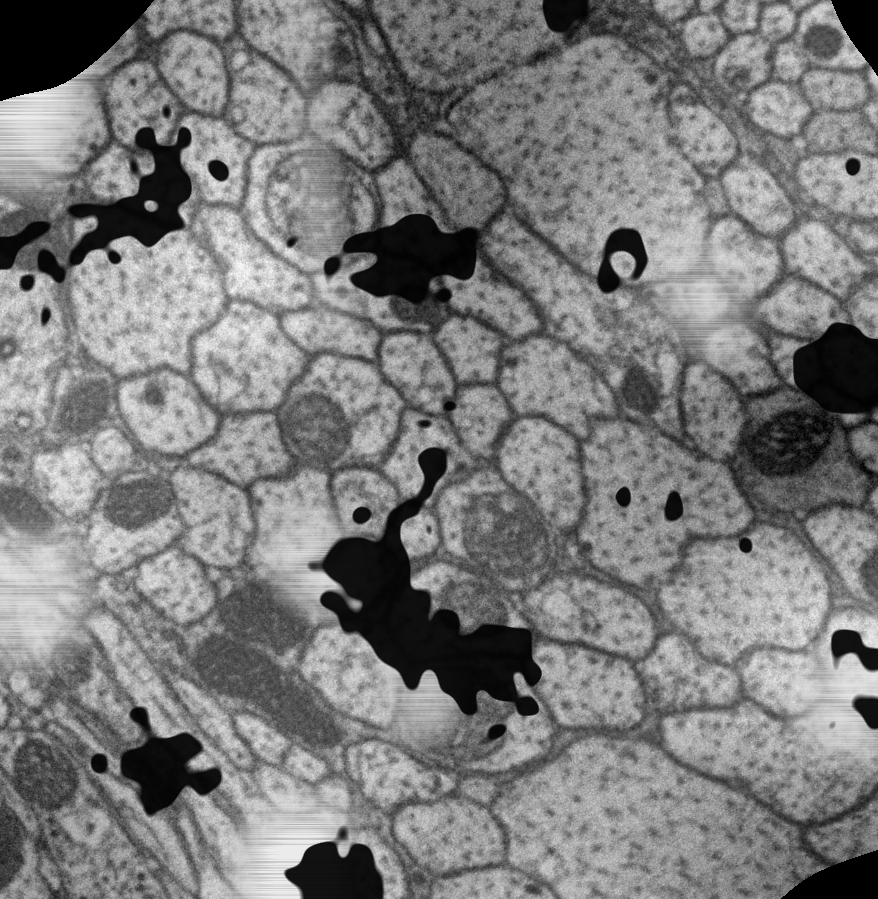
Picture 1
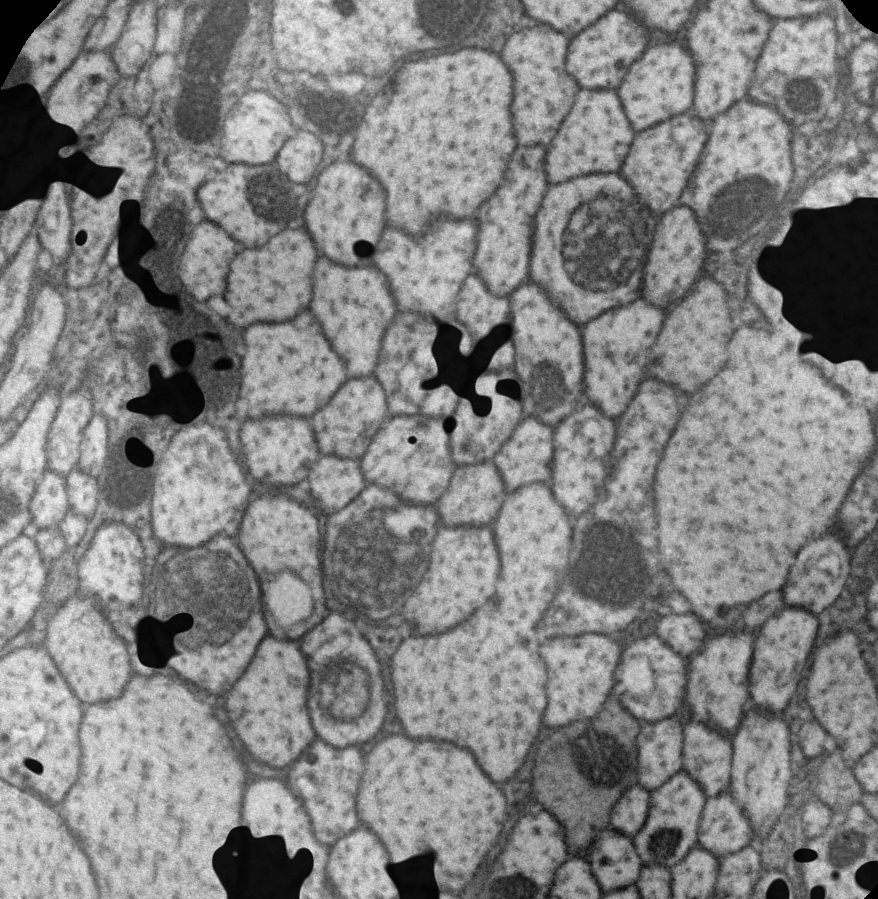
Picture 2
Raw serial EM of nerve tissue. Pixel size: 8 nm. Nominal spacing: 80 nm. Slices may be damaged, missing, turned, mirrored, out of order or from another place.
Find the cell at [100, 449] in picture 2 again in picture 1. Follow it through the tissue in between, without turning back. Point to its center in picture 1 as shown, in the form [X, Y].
[266, 743]

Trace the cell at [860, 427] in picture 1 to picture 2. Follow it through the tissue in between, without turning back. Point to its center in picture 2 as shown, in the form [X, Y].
[616, 865]

